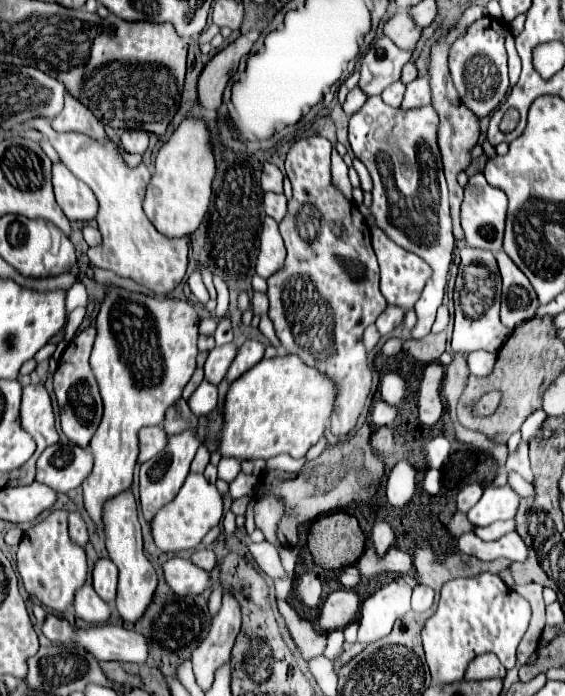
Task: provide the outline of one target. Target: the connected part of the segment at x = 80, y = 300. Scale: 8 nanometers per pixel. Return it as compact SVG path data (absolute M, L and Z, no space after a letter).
M83 282L76 283L67 291L65 304L67 315L78 306L87 307L88 293Z

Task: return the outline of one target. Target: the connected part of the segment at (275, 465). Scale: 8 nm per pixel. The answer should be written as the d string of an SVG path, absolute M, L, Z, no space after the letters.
M288 455L280 457L274 457L266 461L266 471L271 469L280 469L286 472L297 472L300 471L306 462L306 457L301 457L300 459L293 459Z

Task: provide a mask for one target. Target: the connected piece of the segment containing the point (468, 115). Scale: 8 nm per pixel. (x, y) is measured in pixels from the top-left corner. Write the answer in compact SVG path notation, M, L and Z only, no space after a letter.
M471 5L461 21L455 25L455 29L451 29L445 37L439 39L437 45L433 45L431 49L431 61L429 61L429 73L431 73L431 93L433 93L433 107L439 113L439 147L441 147L441 155L443 155L443 171L449 183L449 201L451 201L451 217L453 217L453 235L457 241L465 241L463 229L459 225L459 205L463 201L463 187L457 183L457 175L461 171L465 171L471 165L471 149L475 147L477 139L479 139L479 119L459 101L459 95L451 83L449 77L449 69L447 69L447 49L451 45L451 41L455 41L455 37L459 33L463 33L463 27L471 25L477 19L483 19L485 15L489 15L489 11L481 5Z

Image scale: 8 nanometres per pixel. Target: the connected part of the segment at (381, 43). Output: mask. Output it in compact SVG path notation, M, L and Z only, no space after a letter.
M377 37L371 49L361 57L361 81L359 87L367 95L381 95L385 87L401 79L401 69L409 63L413 51L397 47L387 37Z

